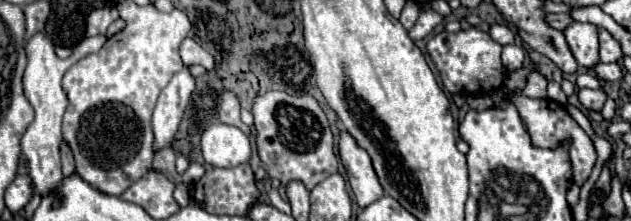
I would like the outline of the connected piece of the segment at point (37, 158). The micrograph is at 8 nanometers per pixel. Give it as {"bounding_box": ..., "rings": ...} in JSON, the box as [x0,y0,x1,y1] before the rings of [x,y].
{"bounding_box":[22,32,72,196],"rings":[[[36,32],[24,46],[26,50],[26,72],[22,78],[24,94],[34,108],[34,120],[28,126],[26,134],[22,136],[22,154],[28,158],[30,164],[30,178],[36,190],[44,196],[54,190],[62,182],[60,172],[60,142],[62,142],[62,114],[68,106],[66,94],[62,90],[62,76],[72,66],[72,62],[64,62],[56,56],[52,42],[44,32]]]}

